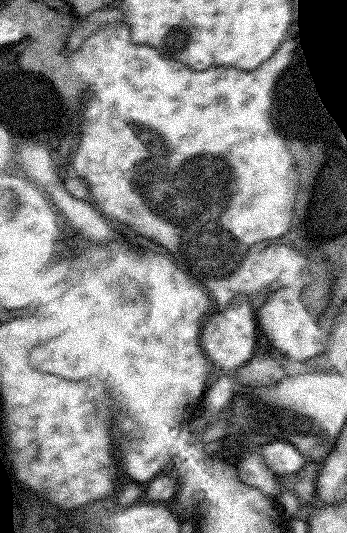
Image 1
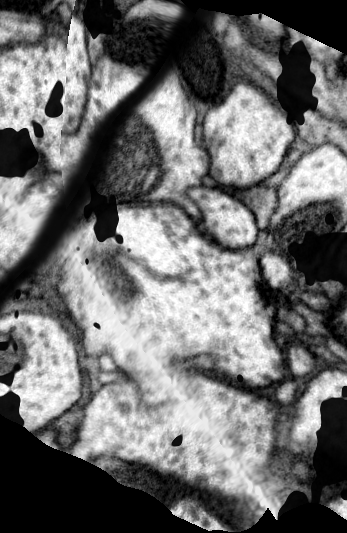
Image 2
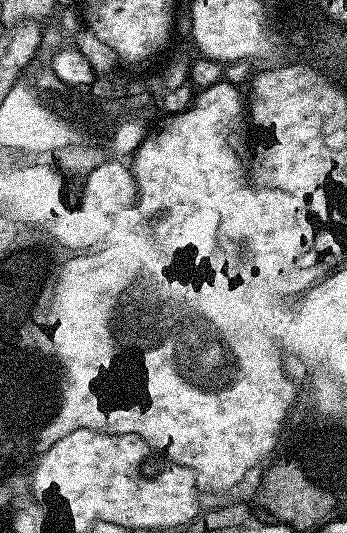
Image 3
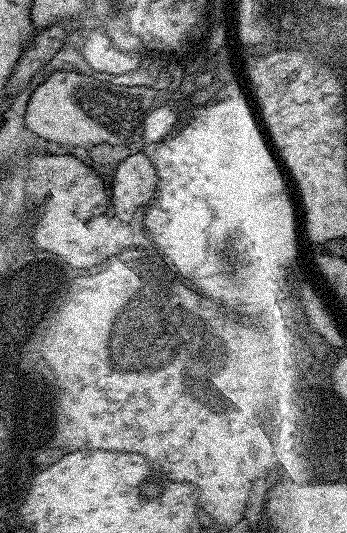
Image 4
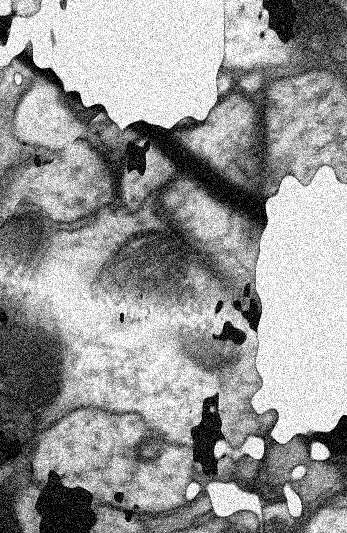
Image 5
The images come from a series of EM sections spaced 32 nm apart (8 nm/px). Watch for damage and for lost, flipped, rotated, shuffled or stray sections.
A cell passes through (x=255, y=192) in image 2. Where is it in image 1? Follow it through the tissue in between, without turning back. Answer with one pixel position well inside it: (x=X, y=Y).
(x=261, y=370)

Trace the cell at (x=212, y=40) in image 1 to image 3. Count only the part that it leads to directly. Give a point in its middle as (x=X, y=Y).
(x=89, y=476)

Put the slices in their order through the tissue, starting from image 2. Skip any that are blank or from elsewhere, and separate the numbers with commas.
2, 4, 5, 3, 1

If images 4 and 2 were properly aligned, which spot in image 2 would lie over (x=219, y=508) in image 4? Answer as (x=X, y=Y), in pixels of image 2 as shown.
(x=1, y=227)

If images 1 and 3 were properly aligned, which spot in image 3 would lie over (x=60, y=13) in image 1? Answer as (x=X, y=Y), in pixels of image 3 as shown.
(x=263, y=507)

